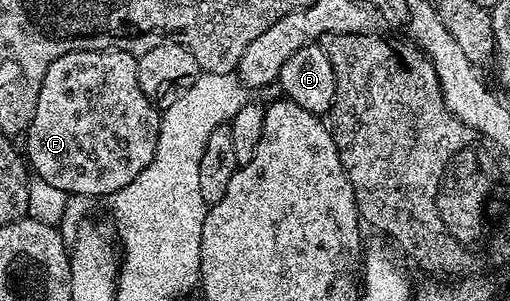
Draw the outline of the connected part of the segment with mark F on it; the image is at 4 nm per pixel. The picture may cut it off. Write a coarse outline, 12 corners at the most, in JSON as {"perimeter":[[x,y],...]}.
{"perimeter":[[129,52],[45,70],[30,171],[110,198],[153,162],[160,109]]}

